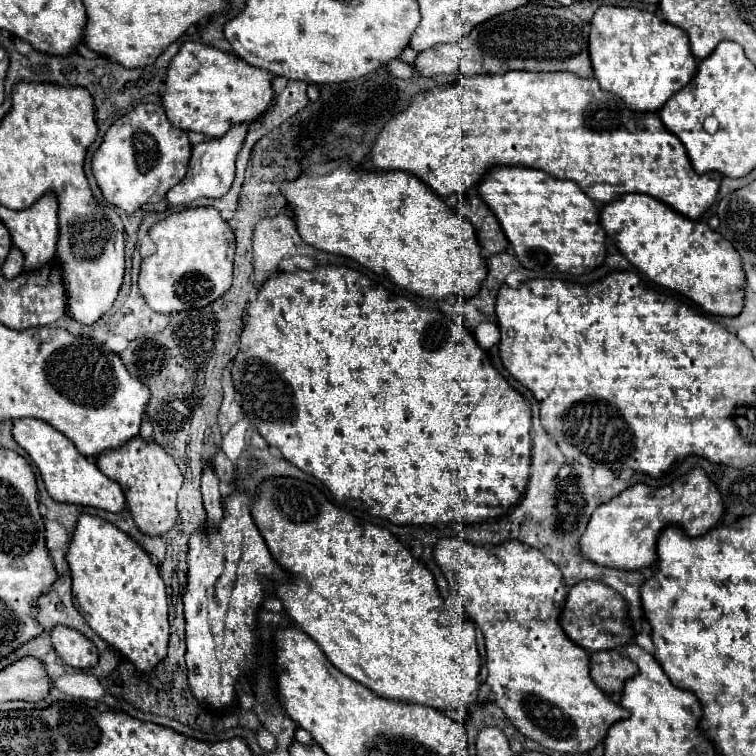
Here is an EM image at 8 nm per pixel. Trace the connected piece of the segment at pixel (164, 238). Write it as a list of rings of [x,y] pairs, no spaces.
[[[198,207],[172,213],[150,229],[150,237],[156,243],[156,251],[142,259],[138,287],[152,311],[202,309],[230,289],[236,237],[216,209]]]

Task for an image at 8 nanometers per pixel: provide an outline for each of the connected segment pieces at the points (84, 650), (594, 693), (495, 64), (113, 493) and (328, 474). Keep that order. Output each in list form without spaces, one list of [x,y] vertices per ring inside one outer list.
[[[54,627],[52,645],[58,651],[60,659],[70,667],[90,669],[98,663],[96,645],[90,639],[86,639],[80,631],[74,631],[68,627]]]
[[[442,539],[434,547],[434,559],[444,571],[452,593],[460,595],[468,617],[482,629],[486,637],[486,683],[494,693],[496,705],[502,707],[512,725],[550,751],[582,755],[604,741],[610,725],[630,717],[630,713],[612,697],[608,697],[590,679],[590,653],[572,643],[560,627],[560,613],[564,609],[568,591],[556,565],[540,551],[520,543],[504,541],[492,549],[472,545],[466,539]]]
[[[538,3],[524,5],[516,11],[498,15],[476,27],[464,41],[454,45],[436,45],[418,55],[414,61],[420,75],[494,75],[512,69],[524,71],[570,71],[580,77],[592,77],[588,53],[590,23],[582,21],[568,7],[544,7]]]
[[[18,419],[14,423],[12,433],[16,443],[30,455],[30,459],[40,469],[40,475],[46,483],[46,491],[54,501],[98,507],[110,513],[120,513],[126,507],[126,499],[118,483],[102,475],[98,465],[94,461],[88,461],[82,453],[78,453],[72,441],[60,431],[56,431],[52,425],[42,423],[40,419]]]
[[[316,267],[314,271],[280,271],[272,275],[258,291],[256,301],[248,307],[248,323],[240,337],[240,351],[234,357],[232,379],[238,401],[258,433],[270,447],[278,449],[284,459],[322,481],[334,499],[348,507],[360,509],[374,517],[392,521],[394,525],[434,525],[434,523],[482,523],[498,519],[514,507],[530,477],[530,405],[512,389],[494,369],[488,355],[480,349],[474,335],[456,321],[438,311],[422,309],[406,297],[396,297],[382,285],[348,267]]]

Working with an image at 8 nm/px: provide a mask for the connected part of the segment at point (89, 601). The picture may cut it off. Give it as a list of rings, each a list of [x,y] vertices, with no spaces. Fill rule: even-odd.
[[[80,515],[74,529],[74,537],[68,547],[68,563],[72,571],[74,605],[84,615],[88,625],[112,647],[124,653],[140,671],[152,671],[168,651],[170,623],[168,623],[168,595],[166,585],[158,573],[158,567],[150,561],[148,553],[134,543],[132,537],[124,535],[116,525],[92,517]]]

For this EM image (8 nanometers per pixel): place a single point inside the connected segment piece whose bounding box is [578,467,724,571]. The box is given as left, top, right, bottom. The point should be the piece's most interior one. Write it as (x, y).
(622, 534)

